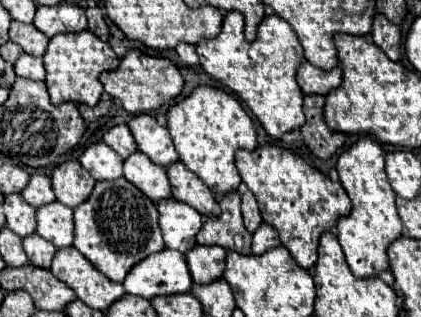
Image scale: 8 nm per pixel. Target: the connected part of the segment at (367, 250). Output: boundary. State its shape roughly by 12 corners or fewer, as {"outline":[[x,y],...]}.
{"outline":[[362,136],[336,164],[354,206],[336,226],[356,278],[402,236],[384,150]]}

